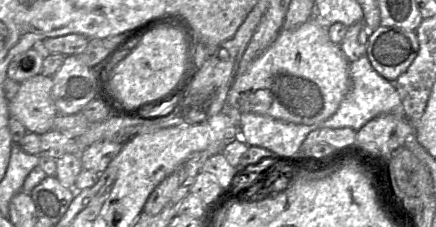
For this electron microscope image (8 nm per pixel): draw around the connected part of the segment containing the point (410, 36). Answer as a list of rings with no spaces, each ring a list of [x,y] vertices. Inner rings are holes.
[[[380,25],[368,38],[367,56],[377,73],[394,83],[416,58],[416,31]]]

